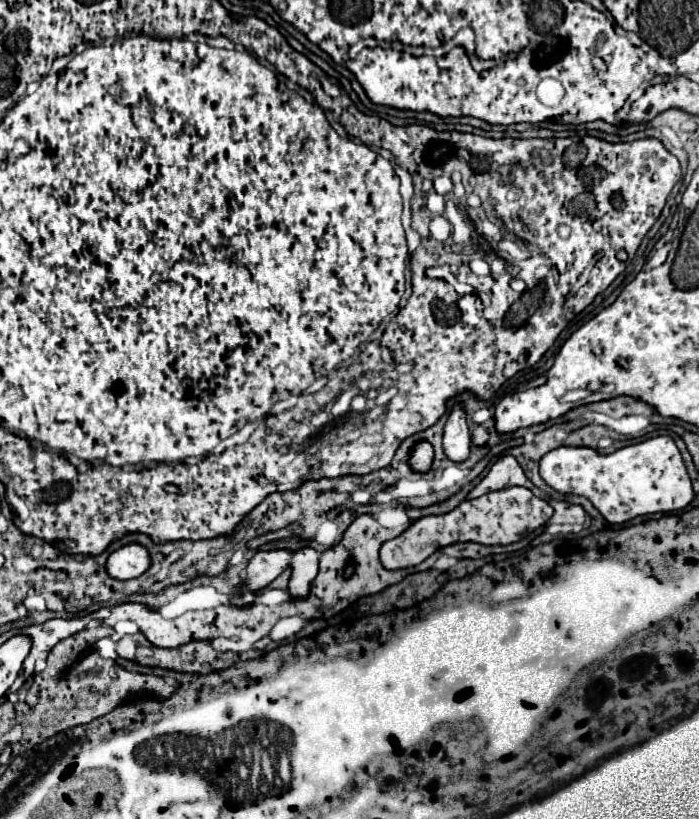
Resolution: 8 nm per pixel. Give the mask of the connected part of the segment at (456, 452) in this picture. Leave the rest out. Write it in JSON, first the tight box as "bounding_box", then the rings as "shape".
{"bounding_box":[443,405,471,463],"shape":[[[455,405],[447,423],[445,423],[443,449],[445,449],[445,455],[451,461],[461,463],[469,457],[469,447],[471,447],[471,433],[469,433],[469,427],[467,427],[465,413],[461,411],[459,405]]]}

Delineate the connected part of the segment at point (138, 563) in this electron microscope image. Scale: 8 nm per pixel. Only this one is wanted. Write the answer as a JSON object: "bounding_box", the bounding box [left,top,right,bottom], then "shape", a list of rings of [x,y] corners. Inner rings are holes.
{"bounding_box":[107,543,151,579],"shape":[[[131,543],[109,555],[107,573],[115,579],[133,579],[143,575],[149,565],[151,565],[149,551],[139,543]]]}

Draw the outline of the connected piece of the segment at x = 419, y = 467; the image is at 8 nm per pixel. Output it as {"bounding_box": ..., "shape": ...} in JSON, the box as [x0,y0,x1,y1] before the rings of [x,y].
{"bounding_box":[409,441,433,473],"shape":[[[419,441],[409,451],[409,467],[415,473],[427,473],[433,463],[433,445],[429,441]]]}

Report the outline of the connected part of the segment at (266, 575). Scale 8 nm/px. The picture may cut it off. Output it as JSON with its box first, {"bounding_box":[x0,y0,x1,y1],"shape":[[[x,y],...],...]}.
{"bounding_box":[245,551,291,593],"shape":[[[259,551],[247,565],[245,589],[249,593],[257,593],[265,589],[275,577],[279,577],[291,563],[291,553],[281,551]]]}

